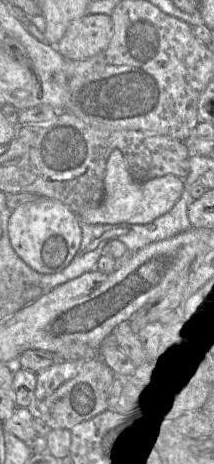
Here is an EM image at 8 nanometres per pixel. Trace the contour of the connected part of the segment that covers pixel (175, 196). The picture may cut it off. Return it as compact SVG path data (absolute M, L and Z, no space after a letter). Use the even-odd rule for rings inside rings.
M119 149L110 153L104 175L104 198L100 205L78 216L88 224L148 224L169 212L182 195L185 184L175 175L164 175L144 182L135 180Z

